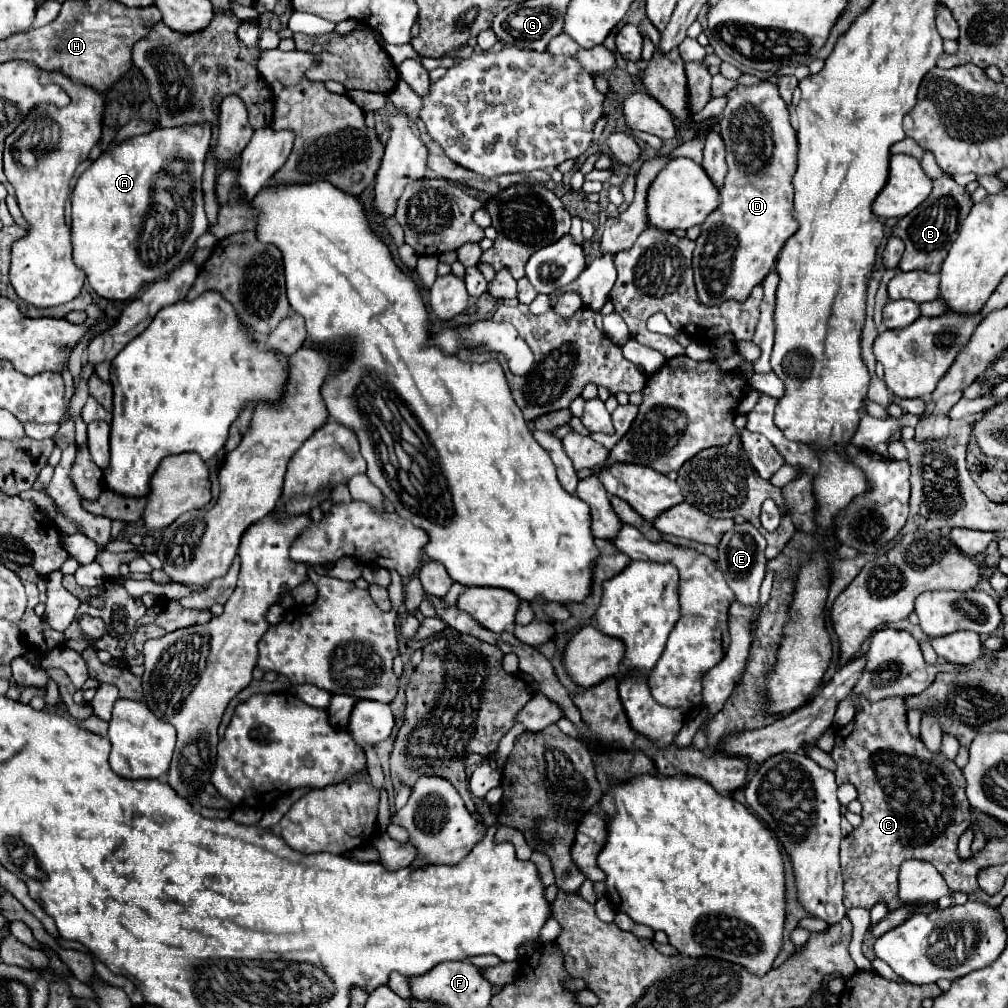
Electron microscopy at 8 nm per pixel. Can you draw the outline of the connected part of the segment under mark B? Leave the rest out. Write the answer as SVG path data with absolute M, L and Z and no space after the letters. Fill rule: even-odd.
M943 173L943 175L935 177L931 195L893 227L893 235L901 237L901 241L905 243L905 253L901 257L899 269L901 271L939 273L941 263L945 261L951 243L957 237L957 227L969 215L971 207L973 207L971 193L965 187L957 185L951 175Z

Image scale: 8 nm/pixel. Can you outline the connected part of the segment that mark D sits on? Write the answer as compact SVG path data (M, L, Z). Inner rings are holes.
M763 81L753 87L737 87L727 93L727 107L719 125L719 135L727 147L729 173L721 189L721 203L703 223L703 233L695 241L693 273L697 297L703 305L721 305L729 299L745 301L755 285L759 285L775 265L785 241L799 229L793 217L791 179L797 167L797 135L789 123L789 111L779 95L777 85Z

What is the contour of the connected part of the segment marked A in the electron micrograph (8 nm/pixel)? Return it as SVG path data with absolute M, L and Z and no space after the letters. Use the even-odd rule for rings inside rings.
M209 125L171 127L171 129L163 129L163 133L147 133L147 135L139 135L139 137L129 137L125 141L119 141L119 145L115 145L115 149L101 153L81 173L77 187L73 191L73 197L71 197L71 201L73 201L73 227L71 227L71 231L73 231L73 259L85 271L89 285L93 287L93 291L97 295L111 299L111 301L127 301L127 299L135 297L141 289L145 289L149 283L167 277L175 267L179 267L189 257L189 251L193 251L197 237L201 237L209 229L209 223L207 223L207 217L205 217L205 211L203 211L203 189L201 189L201 175L203 175L205 155L209 151L209 141L211 141ZM175 161L185 161L185 173L179 173L183 167L175 165Z

